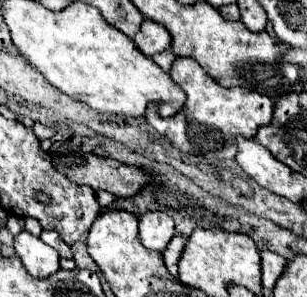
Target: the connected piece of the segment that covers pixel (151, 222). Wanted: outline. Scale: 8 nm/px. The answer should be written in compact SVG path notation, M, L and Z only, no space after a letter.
M151 211L139 217L139 239L147 249L163 251L173 235L173 219L167 213Z

